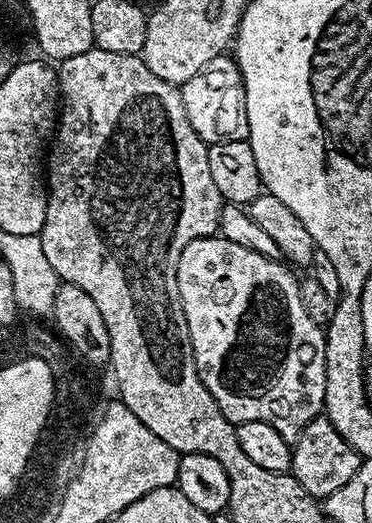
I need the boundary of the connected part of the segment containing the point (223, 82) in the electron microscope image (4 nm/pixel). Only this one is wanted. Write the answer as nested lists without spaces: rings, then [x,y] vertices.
[[[230,56],[219,57],[212,65],[206,65],[193,79],[186,81],[179,89],[185,105],[185,115],[193,123],[193,131],[208,146],[218,141],[247,140],[247,112],[245,111],[245,91],[241,70],[235,66]]]

